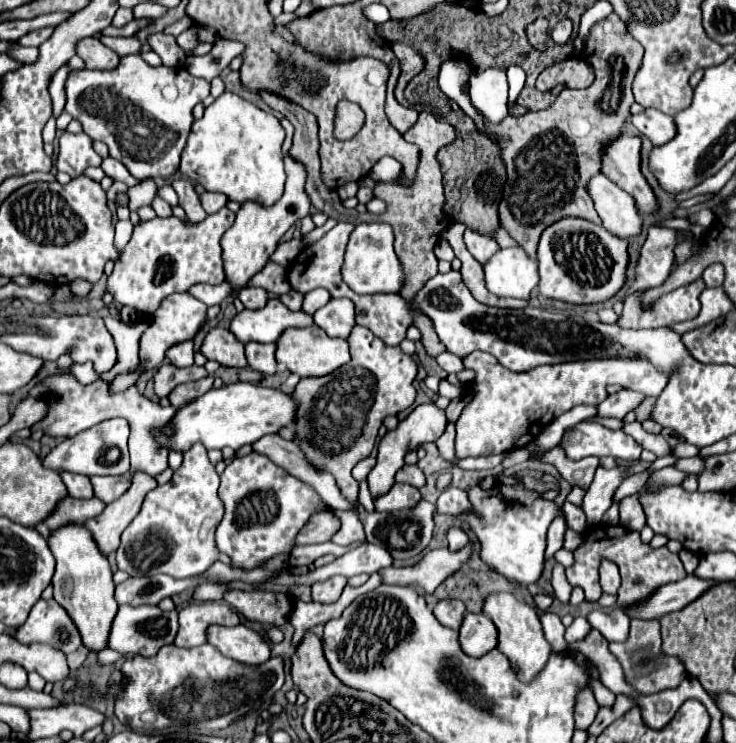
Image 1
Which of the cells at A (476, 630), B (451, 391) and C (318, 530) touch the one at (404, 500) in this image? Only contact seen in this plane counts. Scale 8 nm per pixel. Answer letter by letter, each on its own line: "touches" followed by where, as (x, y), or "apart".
A: apart
B: apart
C: apart

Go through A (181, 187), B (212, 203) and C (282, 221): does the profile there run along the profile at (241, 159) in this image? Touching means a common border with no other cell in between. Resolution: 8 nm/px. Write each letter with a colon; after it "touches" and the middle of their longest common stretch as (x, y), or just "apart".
A: touches (189, 179)
B: touches (218, 192)
C: touches (282, 191)

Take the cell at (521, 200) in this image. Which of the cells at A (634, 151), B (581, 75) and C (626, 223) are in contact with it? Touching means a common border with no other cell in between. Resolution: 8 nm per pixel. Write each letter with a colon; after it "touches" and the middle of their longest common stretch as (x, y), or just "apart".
A: touches (606, 148)
B: touches (593, 72)
C: touches (592, 198)

